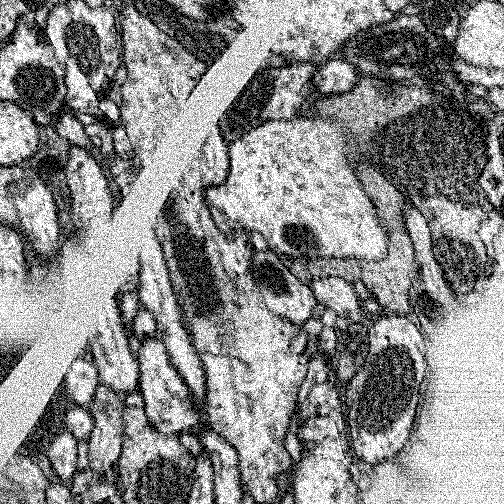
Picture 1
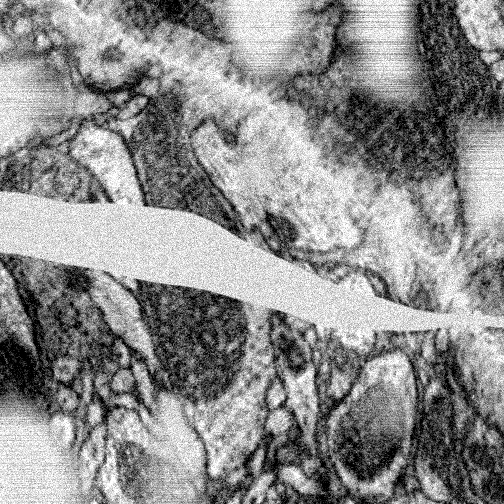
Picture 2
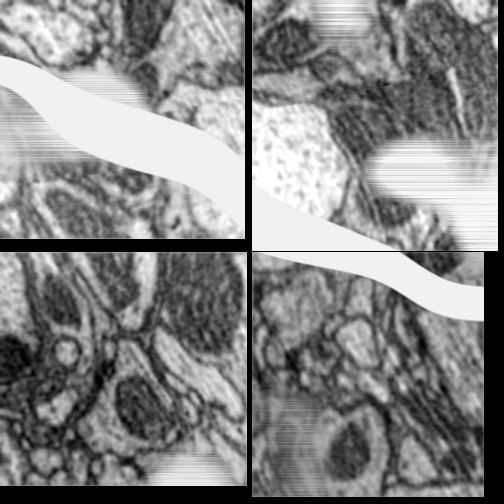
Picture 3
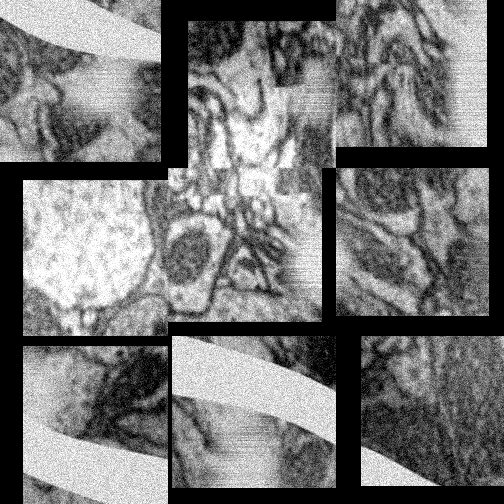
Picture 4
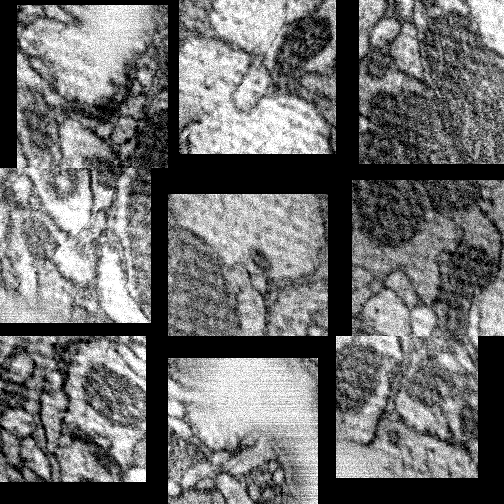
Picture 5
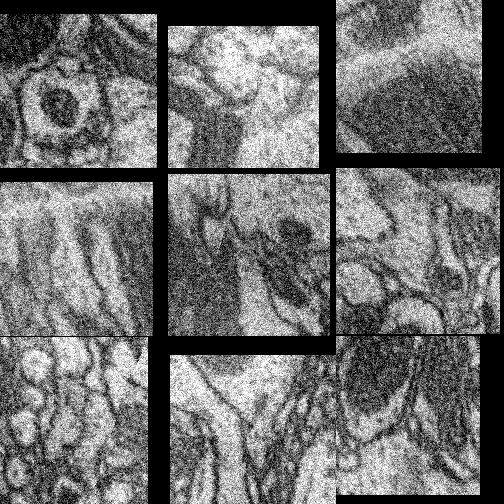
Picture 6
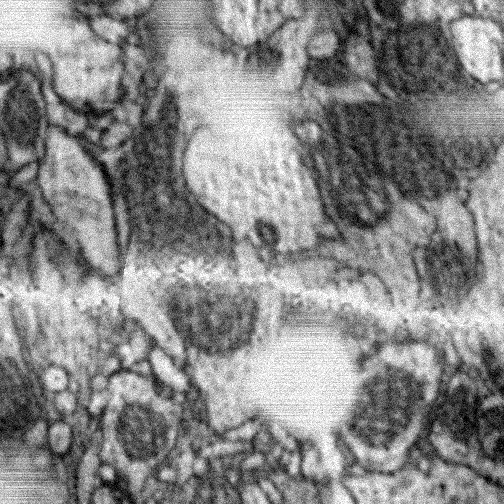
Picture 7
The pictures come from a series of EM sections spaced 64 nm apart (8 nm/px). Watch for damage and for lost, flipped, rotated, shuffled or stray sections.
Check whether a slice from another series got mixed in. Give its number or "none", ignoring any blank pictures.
none

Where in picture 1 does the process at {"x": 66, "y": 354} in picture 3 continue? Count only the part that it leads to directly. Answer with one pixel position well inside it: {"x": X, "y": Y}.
{"x": 81, "y": 377}

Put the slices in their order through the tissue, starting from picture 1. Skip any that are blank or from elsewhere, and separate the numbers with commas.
1, 6, 2, 7, 5, 4, 3

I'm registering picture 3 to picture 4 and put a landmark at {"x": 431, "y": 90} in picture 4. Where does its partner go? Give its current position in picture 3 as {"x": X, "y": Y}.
{"x": 137, "y": 421}

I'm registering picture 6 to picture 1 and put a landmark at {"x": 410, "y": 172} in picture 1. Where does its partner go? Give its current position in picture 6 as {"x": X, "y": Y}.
{"x": 399, "y": 141}

